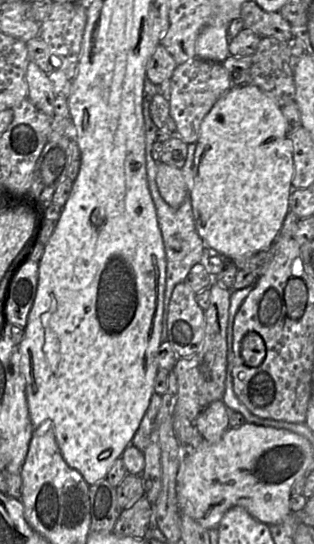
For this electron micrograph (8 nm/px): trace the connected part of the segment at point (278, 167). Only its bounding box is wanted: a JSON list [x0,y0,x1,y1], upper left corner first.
[190,85,294,259]

